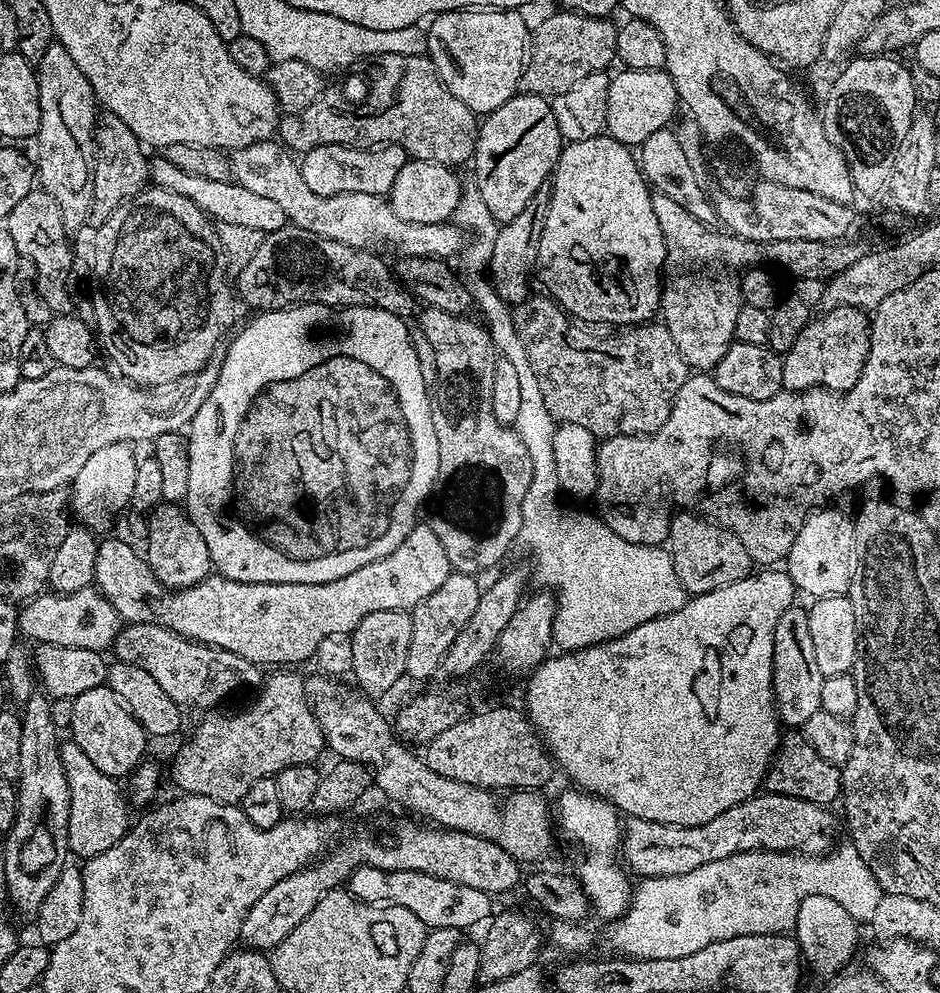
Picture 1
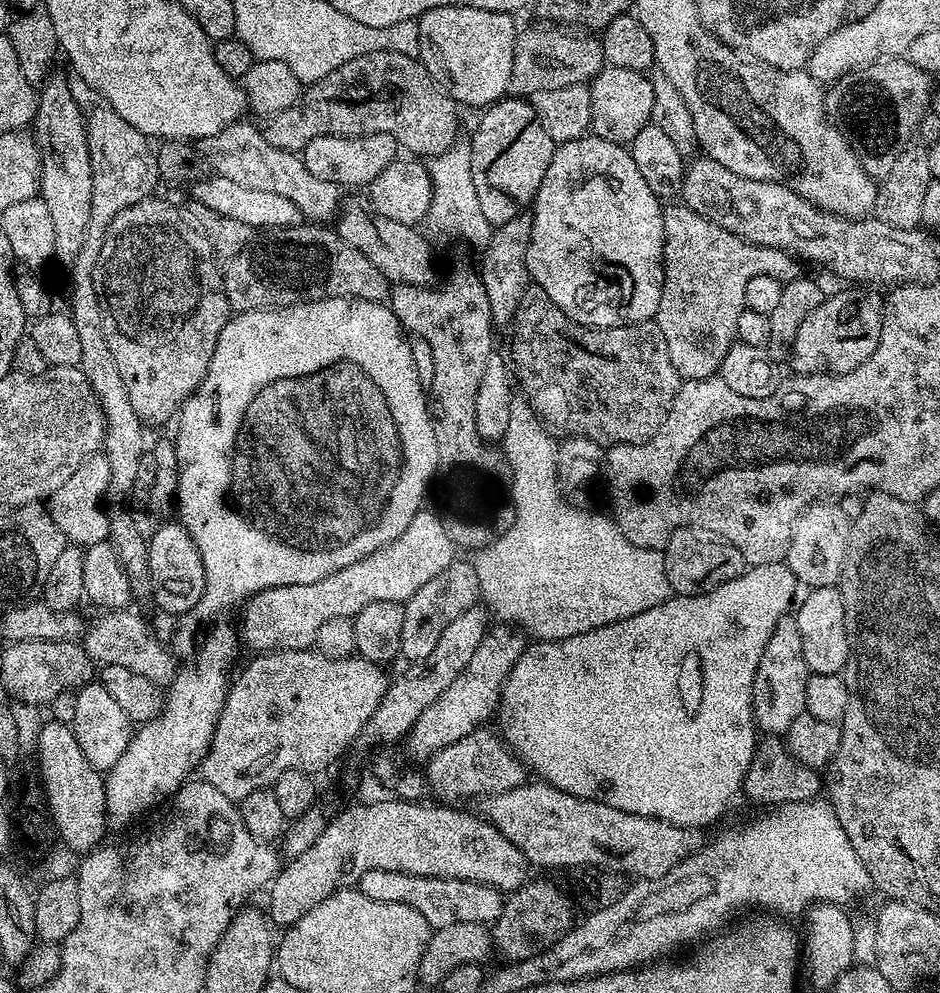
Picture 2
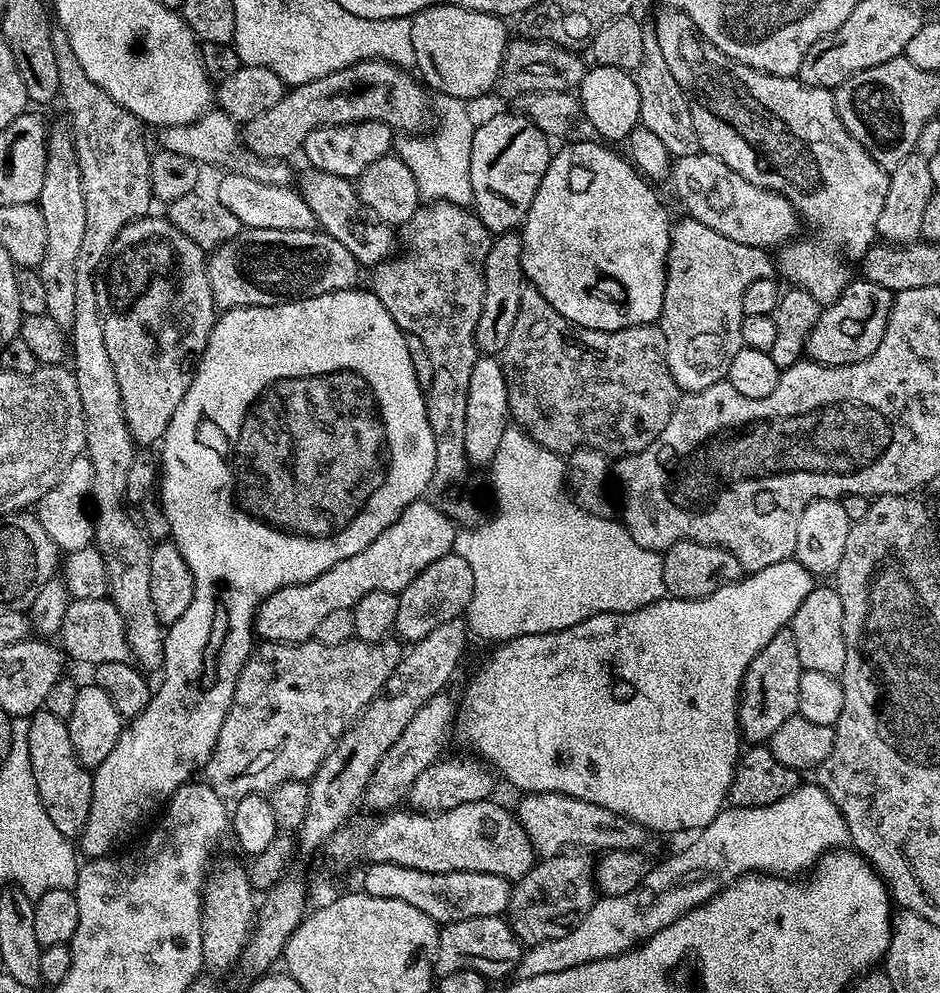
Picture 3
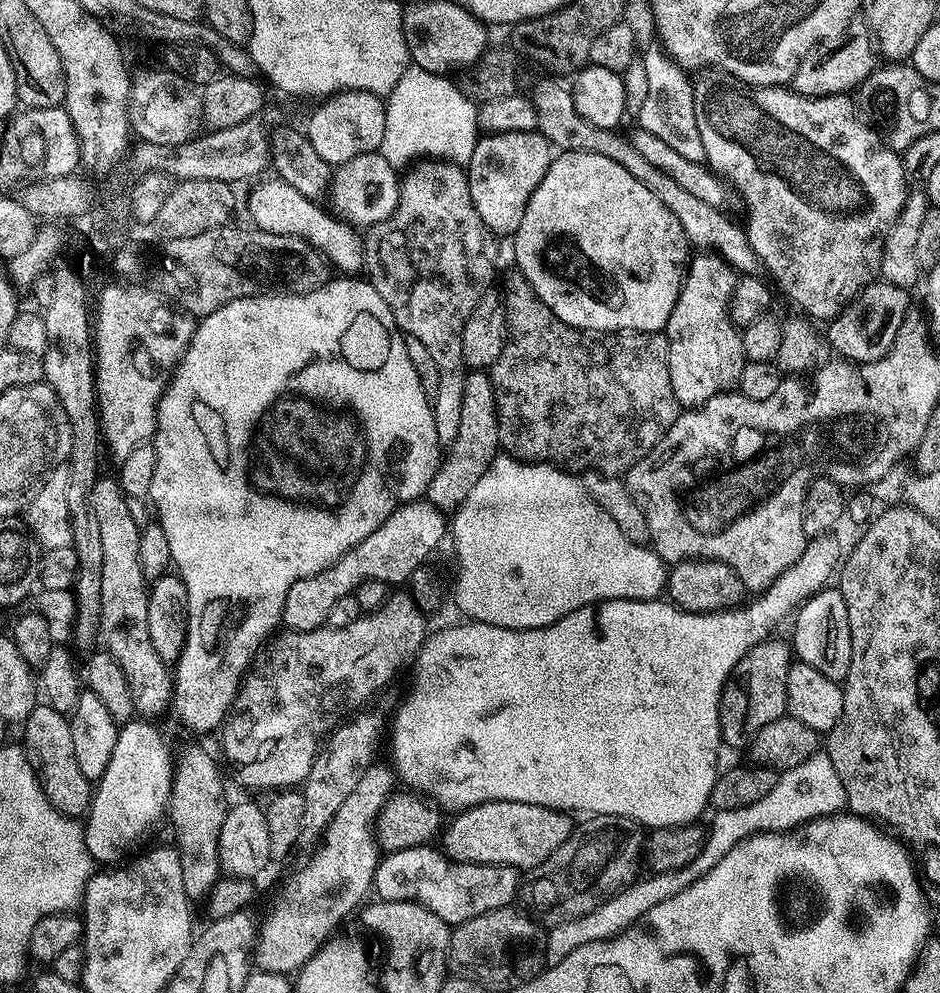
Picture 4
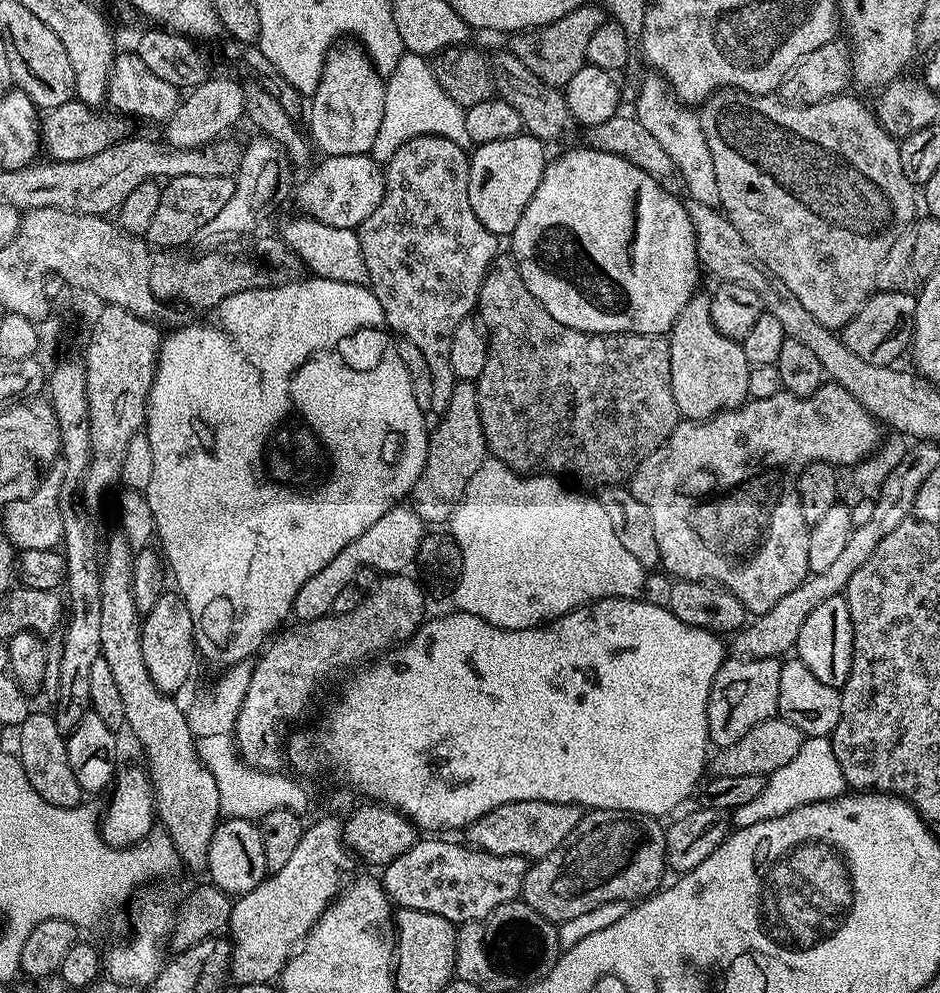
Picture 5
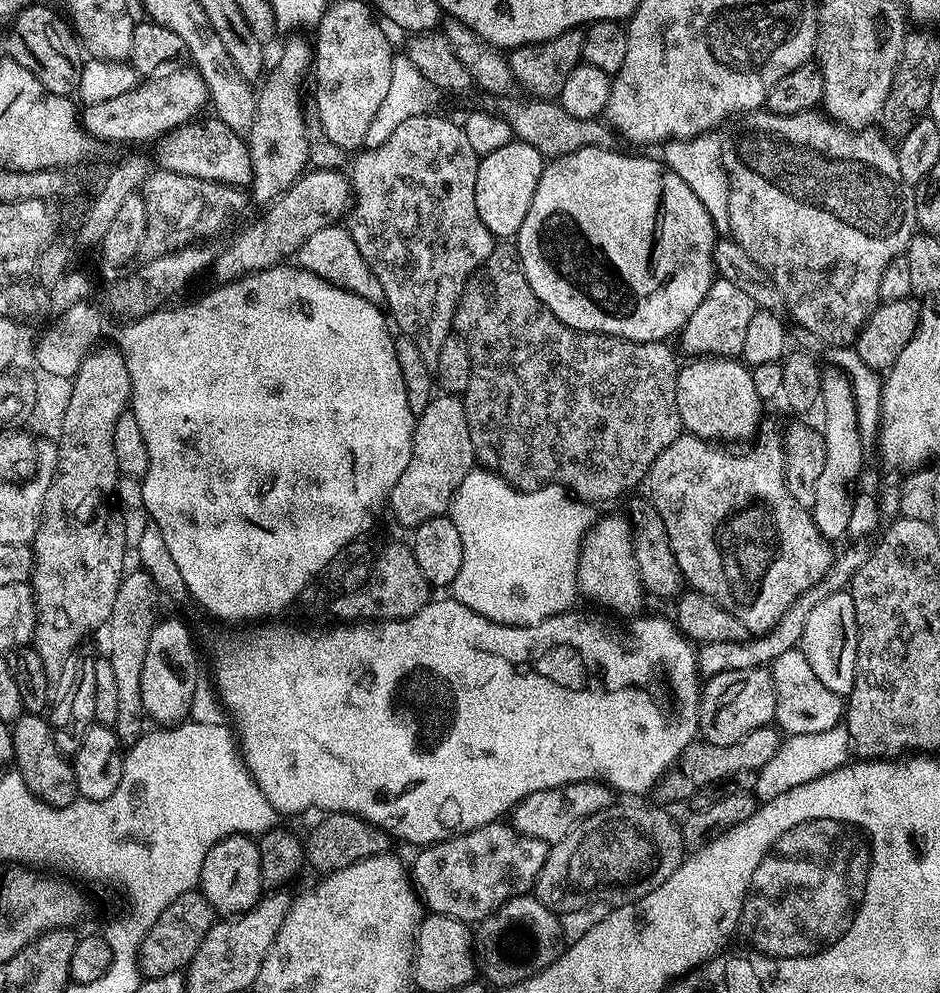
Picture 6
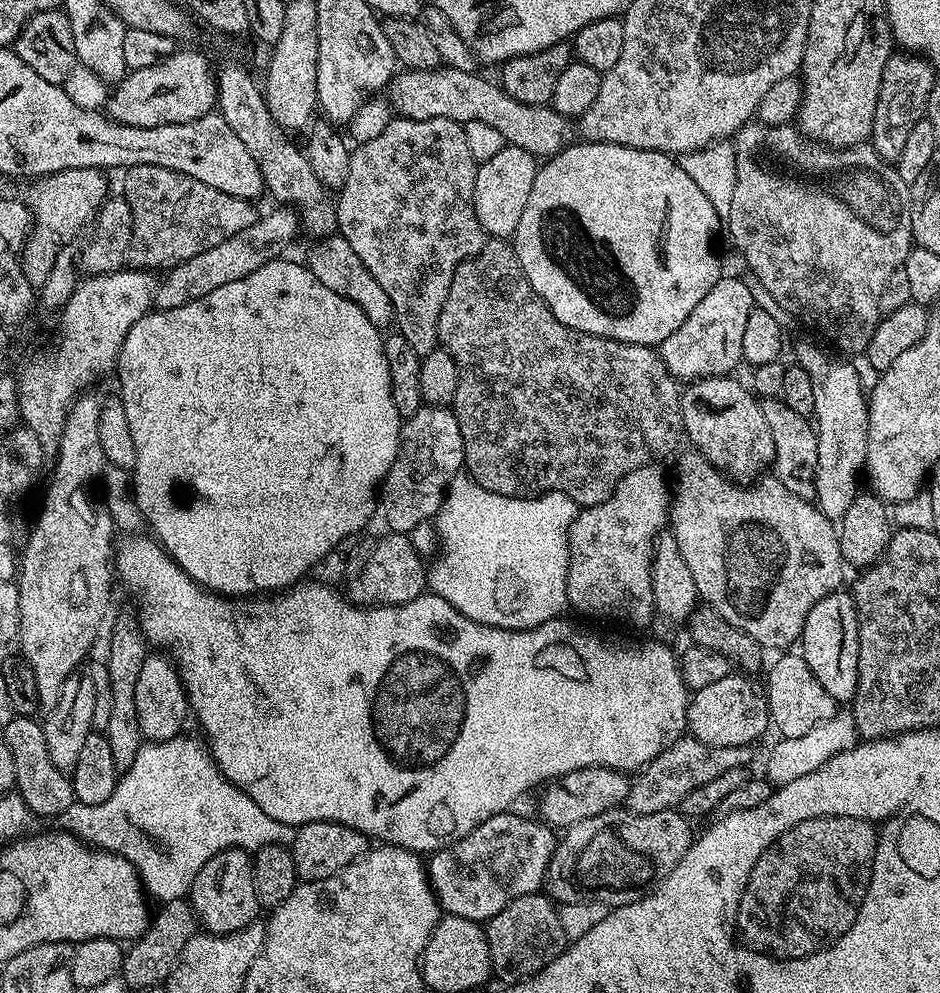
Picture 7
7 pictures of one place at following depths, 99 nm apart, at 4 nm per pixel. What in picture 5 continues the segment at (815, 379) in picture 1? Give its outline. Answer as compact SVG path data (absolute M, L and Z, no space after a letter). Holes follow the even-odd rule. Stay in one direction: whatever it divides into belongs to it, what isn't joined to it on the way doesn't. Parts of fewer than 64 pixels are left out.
M875 291L868 297L868 301L846 322L842 330L844 345L862 362L867 364L882 364L892 366L897 363L903 352L909 351L914 325L916 322L916 296L910 292L882 292Z

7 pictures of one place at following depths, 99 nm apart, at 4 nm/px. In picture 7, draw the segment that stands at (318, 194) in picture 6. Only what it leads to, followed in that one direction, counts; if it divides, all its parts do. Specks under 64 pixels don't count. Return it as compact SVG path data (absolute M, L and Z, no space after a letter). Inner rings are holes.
M276 206L273 212L261 215L246 230L238 230L234 238L214 246L210 250L202 250L202 254L194 254L194 258L186 258L180 264L167 269L156 286L155 307L159 310L174 310L174 306L186 306L186 302L194 302L194 298L206 298L218 286L226 286L226 282L238 282L238 278L246 278L246 274L254 274L258 266L266 266L266 262L279 260L292 244L296 231L301 231L302 224L298 212L292 206Z

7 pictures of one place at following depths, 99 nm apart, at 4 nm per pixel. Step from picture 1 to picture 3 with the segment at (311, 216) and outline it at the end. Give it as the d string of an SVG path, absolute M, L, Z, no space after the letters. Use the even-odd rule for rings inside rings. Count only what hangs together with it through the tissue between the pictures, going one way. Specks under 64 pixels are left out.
M219 110L209 111L207 114L195 120L193 124L179 124L169 128L160 128L159 147L166 152L182 154L186 158L199 162L201 165L217 164L218 167L232 170L237 167L236 159L240 156L238 171L241 176L248 176L254 182L266 182L270 186L288 186L293 183L294 172L287 167L287 163L278 160L262 160L251 152L242 151L242 128L237 121L231 120L225 112Z

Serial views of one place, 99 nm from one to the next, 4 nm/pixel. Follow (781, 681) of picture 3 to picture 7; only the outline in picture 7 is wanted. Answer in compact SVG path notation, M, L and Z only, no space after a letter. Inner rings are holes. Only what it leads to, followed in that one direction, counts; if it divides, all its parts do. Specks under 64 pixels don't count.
M733 674L727 676L726 678L721 678L718 682L713 682L710 686L702 686L701 688L695 689L691 693L690 699L688 701L688 726L687 731L691 733L691 735L695 736L697 740L701 740L702 742L706 742L710 746L752 746L755 745L755 740L759 738L760 735L763 734L764 731L769 731L770 721L768 718L768 697L764 694L763 687L751 684L748 680L749 677L744 674Z

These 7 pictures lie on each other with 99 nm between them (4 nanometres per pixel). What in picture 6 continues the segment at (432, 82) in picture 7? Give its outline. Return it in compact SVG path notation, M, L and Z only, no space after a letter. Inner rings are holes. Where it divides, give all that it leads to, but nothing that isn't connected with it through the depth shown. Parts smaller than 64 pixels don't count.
M535 99L530 104L512 104L506 109L506 115L512 127L513 137L524 140L534 150L538 150L545 158L555 158L574 154L583 148L617 147L613 129L603 119L574 118L574 114L566 114L559 102Z

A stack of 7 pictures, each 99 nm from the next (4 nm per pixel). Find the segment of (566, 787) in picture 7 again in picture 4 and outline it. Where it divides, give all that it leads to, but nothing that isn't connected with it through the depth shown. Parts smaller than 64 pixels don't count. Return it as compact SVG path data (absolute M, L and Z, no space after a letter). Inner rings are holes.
M487 800L475 804L473 808L457 811L452 821L447 821L443 829L444 845L442 851L450 860L470 862L471 864L508 864L517 870L531 870L537 868L566 838L572 833L574 820L567 812L556 812L553 808L538 806L530 802L506 802L505 800Z

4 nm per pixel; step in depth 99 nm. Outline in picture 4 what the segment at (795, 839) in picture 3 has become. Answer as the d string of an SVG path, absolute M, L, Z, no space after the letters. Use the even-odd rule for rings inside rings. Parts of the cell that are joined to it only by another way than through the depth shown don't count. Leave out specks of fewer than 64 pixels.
M817 750L813 756L806 758L806 762L802 762L802 766L794 766L779 773L774 790L770 790L766 798L750 806L742 806L738 810L716 812L712 825L707 825L703 848L684 868L674 869L672 872L652 872L645 880L637 878L627 888L621 888L615 896L602 902L602 906L590 910L590 914L582 914L582 918L551 925L547 929L544 941L545 961L548 964L557 964L562 962L562 958L566 958L566 954L578 950L578 946L586 946L586 942L602 942L622 935L632 924L637 924L647 912L654 910L658 902L674 898L674 894L686 890L686 886L705 876L747 836L757 833L790 832L823 816L843 813L847 803L846 790L842 786L842 778L838 778L838 770L834 770L834 762L830 762L827 751Z

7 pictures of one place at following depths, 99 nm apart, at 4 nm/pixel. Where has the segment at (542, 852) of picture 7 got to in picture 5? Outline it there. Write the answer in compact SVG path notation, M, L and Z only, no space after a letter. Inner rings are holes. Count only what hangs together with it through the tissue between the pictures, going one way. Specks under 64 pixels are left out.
M444 838L417 839L406 854L394 858L383 869L382 883L389 900L397 909L409 908L410 910L426 910L430 914L438 914L454 925L462 925L471 920L481 920L491 914L498 906L517 899L523 893L524 879L530 864L522 856L499 856L489 852L481 852L463 843L451 844Z

